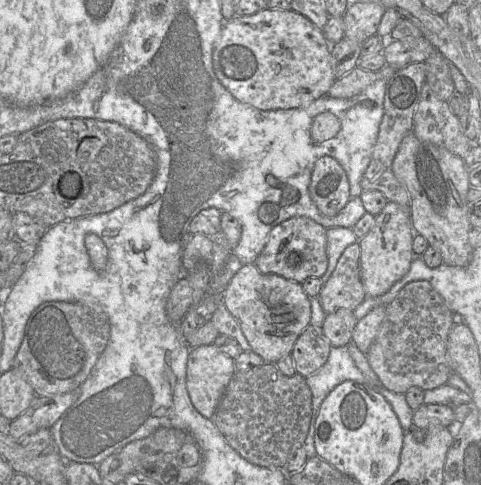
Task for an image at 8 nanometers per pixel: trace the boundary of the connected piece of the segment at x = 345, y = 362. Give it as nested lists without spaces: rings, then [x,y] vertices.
[[[347,346],[331,347],[326,363],[316,373],[307,377],[306,381],[312,392],[312,418],[304,442],[309,459],[317,454],[314,445],[315,422],[324,399],[336,386],[345,381],[358,383],[368,383],[368,381],[355,365]]]

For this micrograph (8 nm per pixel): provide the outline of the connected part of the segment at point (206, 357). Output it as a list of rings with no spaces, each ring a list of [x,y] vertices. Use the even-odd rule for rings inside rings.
[[[213,344],[190,350],[186,387],[194,408],[211,419],[235,373],[235,360]]]

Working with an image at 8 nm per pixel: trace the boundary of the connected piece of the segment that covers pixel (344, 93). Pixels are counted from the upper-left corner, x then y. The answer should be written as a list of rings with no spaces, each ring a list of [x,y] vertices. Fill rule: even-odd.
[[[386,65],[379,71],[367,71],[360,67],[336,79],[327,95],[333,98],[348,99],[363,92],[370,84],[379,79],[390,79],[399,69]]]

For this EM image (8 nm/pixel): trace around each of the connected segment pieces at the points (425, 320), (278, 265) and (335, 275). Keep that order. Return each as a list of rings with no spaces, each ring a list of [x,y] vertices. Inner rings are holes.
[[[412,281],[399,291],[395,299],[386,306],[384,320],[366,354],[371,369],[384,388],[393,393],[405,394],[411,388],[427,391],[447,384],[453,373],[447,357],[447,339],[454,325],[452,314],[428,281]]]
[[[307,217],[285,220],[270,231],[254,265],[264,274],[277,274],[300,284],[309,277],[321,278],[328,266],[326,229]]]
[[[358,241],[343,251],[331,276],[323,284],[318,298],[326,314],[340,309],[353,311],[366,298],[360,275]]]

